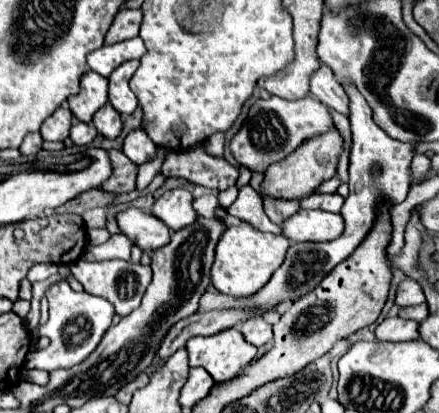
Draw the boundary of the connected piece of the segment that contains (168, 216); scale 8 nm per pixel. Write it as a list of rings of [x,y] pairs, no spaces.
[[[171,190],[165,192],[153,206],[153,214],[163,220],[171,230],[185,228],[197,220],[193,208],[193,194],[189,190]]]

